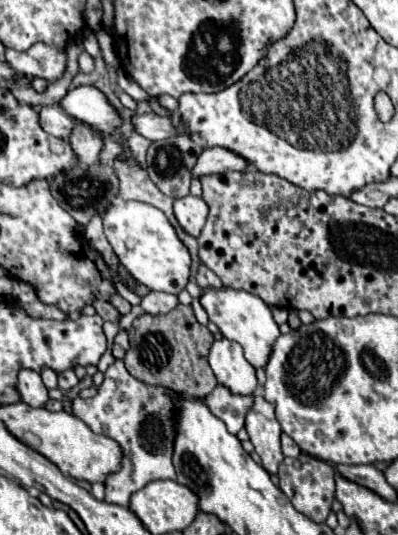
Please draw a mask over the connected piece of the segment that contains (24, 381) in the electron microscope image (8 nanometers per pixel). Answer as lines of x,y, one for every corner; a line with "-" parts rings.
20,369
16,389
18,389
22,401
28,403
30,407
44,407
44,403
48,401
48,389
40,381
40,373
38,371

